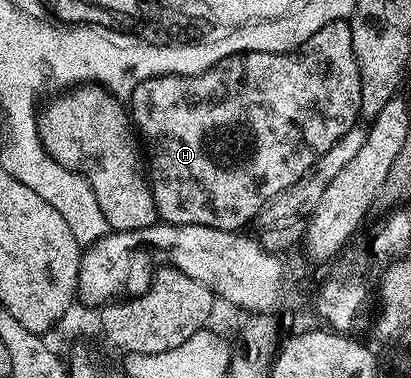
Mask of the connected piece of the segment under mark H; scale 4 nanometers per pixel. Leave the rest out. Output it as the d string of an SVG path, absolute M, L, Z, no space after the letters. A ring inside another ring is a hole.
M334 21L325 27L321 27L321 31L317 31L317 35L313 35L307 40L300 49L295 49L292 53L270 53L269 51L253 51L252 53L236 53L233 57L226 57L224 61L218 61L213 68L207 69L204 73L198 73L195 77L154 77L145 83L137 86L129 98L129 112L131 120L141 138L142 144L145 146L146 156L149 158L149 180L151 190L153 191L153 199L155 206L159 212L159 221L169 225L204 225L205 227L213 227L214 229L233 229L242 230L243 225L247 225L259 213L259 208L266 201L274 202L278 198L281 191L285 191L285 187L289 187L293 183L297 183L297 179L301 179L310 173L311 169L317 163L317 159L321 155L325 155L325 151L329 151L329 147L333 147L333 143L337 143L337 139L341 139L341 135L345 135L345 131L349 131L361 117L361 75L357 67L357 55L353 51L353 35L351 34L351 26L347 21Z

